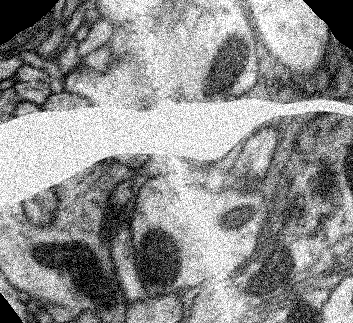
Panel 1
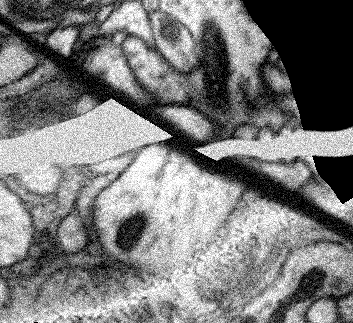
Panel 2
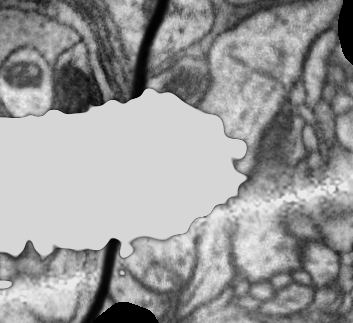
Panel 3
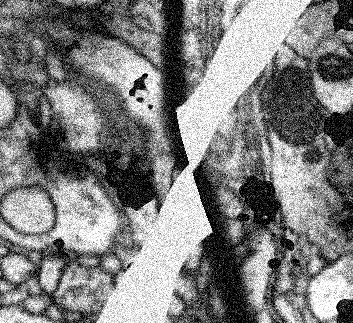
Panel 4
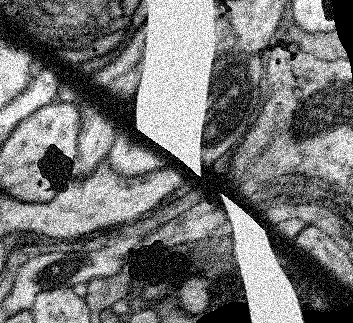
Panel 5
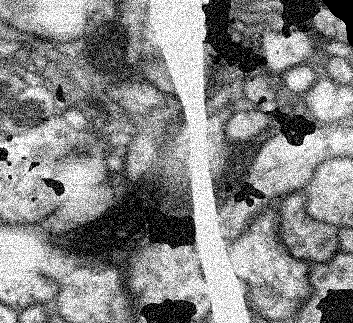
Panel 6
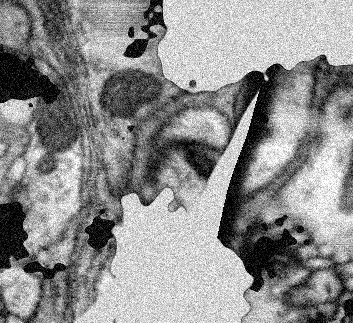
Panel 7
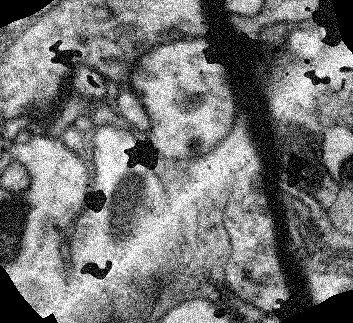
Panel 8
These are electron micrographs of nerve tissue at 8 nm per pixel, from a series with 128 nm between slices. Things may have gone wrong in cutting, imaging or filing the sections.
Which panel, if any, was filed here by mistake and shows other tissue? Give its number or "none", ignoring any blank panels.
6

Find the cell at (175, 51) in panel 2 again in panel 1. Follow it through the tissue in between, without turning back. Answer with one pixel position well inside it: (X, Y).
(39, 203)

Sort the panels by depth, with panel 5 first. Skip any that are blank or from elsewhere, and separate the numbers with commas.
5, 3, 4, 8, 7, 1, 2

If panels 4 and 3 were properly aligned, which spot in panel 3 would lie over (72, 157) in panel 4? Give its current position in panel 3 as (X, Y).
(282, 170)

